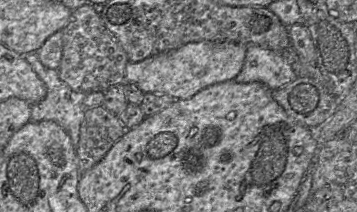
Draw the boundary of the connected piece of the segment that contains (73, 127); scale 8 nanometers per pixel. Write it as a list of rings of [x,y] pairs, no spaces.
[[[36,53],[25,55],[26,61],[45,83],[45,98],[31,105],[31,121],[54,121],[70,136],[77,153],[80,127],[86,109],[84,99],[87,93],[73,91],[58,74],[58,70],[45,67]]]

